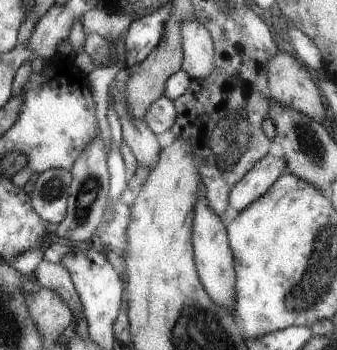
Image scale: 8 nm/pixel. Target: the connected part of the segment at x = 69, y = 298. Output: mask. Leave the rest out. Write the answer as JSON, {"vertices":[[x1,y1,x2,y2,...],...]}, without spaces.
{"vertices":[[41,260,33,270,33,277,39,287,54,291,70,307,73,319,72,327,74,327,77,314,82,314,83,312,82,303,76,290,73,288,70,273,60,264,48,263,48,261]]}

